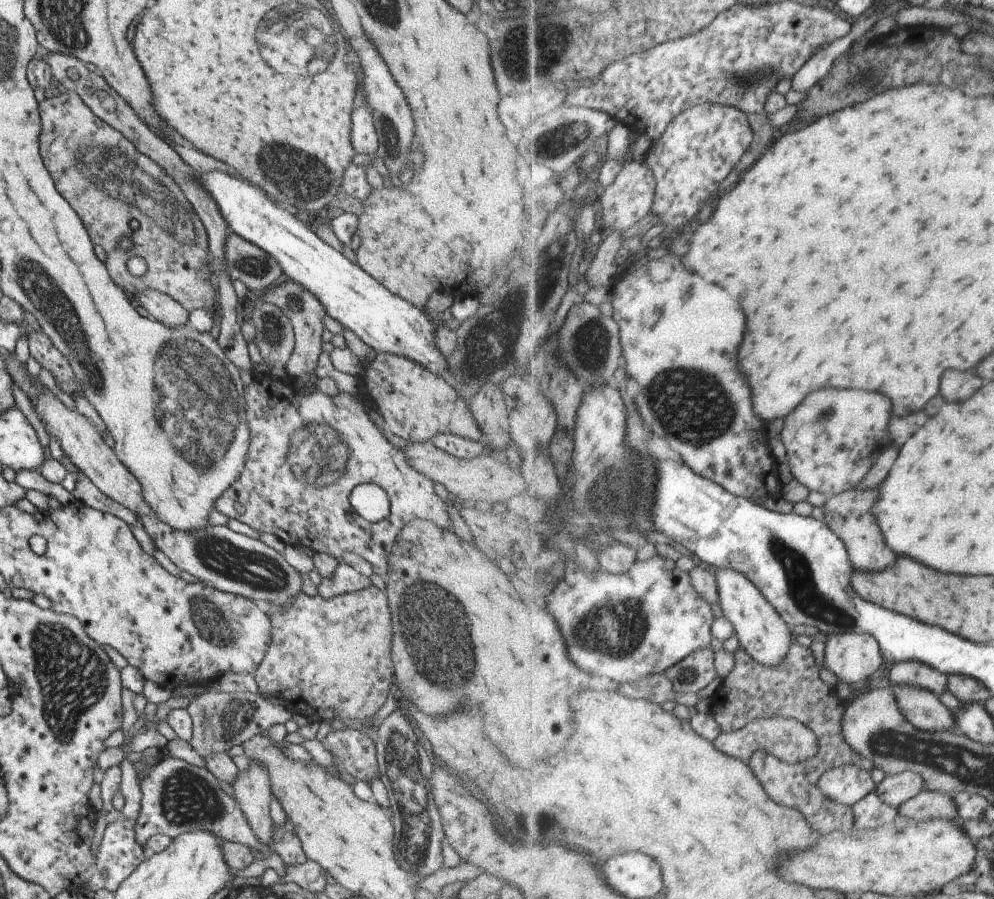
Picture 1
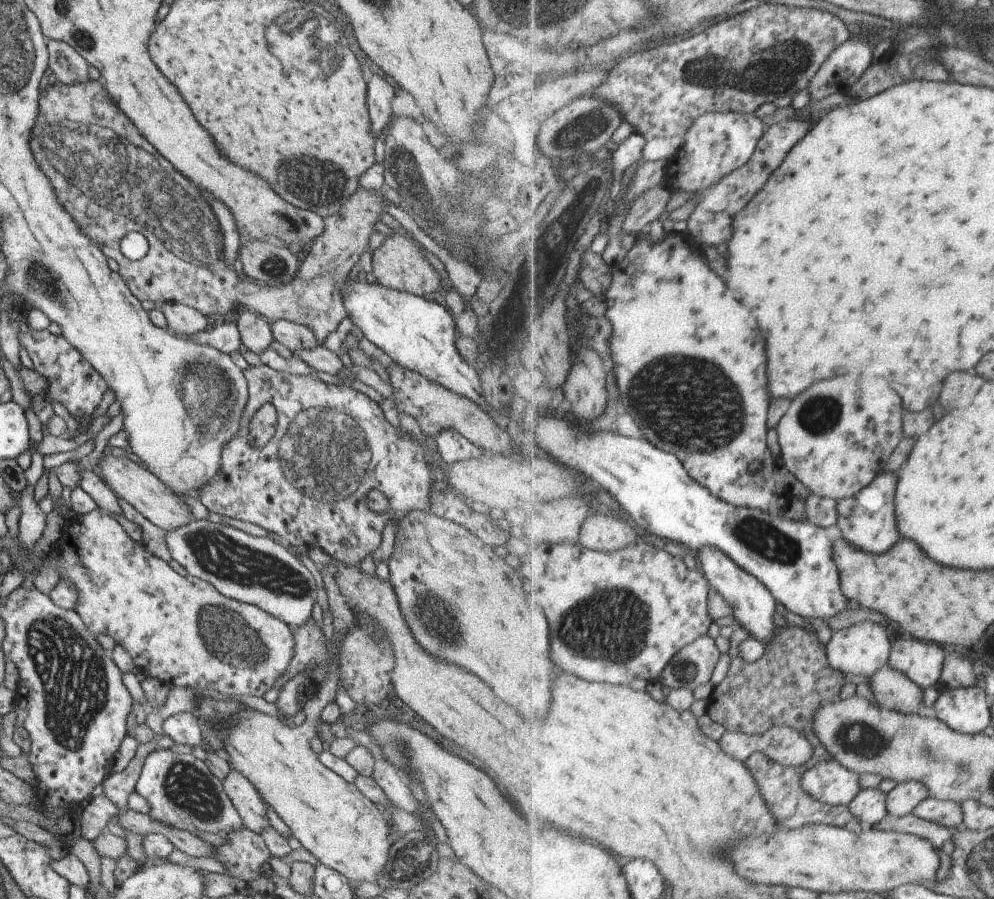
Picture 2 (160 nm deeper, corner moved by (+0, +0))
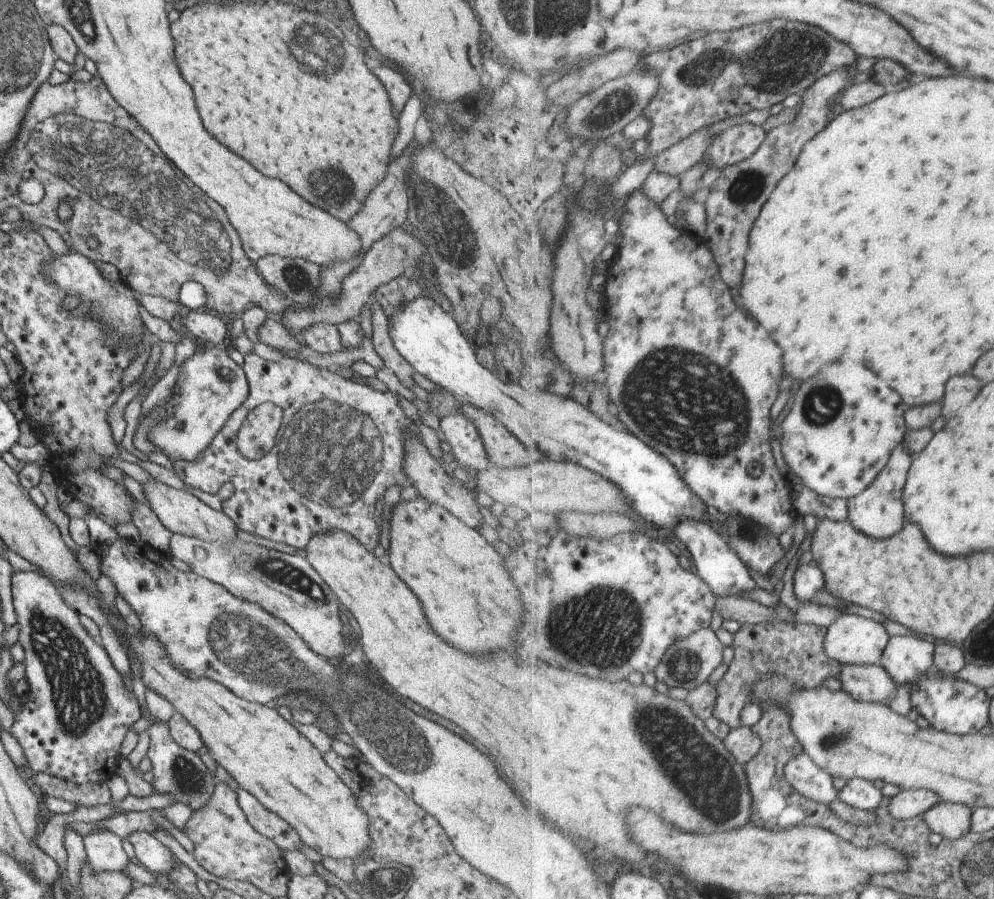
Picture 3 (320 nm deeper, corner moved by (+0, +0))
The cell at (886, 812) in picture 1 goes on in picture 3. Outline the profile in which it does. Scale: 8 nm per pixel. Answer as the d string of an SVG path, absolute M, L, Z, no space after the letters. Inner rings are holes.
M853 778L846 782L839 798L854 808L875 812L884 797L873 781Z

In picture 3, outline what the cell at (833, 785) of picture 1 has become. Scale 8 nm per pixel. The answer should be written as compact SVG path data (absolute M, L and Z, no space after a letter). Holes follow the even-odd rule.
M806 753L792 755L785 767L785 778L795 791L824 805L831 805L840 797L841 790L835 788L834 777Z

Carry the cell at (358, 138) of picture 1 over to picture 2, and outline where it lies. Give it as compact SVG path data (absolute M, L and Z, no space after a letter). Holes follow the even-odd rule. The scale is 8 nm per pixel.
M373 74L367 82L367 110L369 110L369 118L371 118L370 131L374 138L389 122L391 100L393 100L391 84L385 82L381 76Z

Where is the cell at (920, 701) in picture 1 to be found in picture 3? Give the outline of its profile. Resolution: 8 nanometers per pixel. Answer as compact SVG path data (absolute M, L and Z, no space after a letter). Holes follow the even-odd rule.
M843 665L842 672L837 678L842 685L842 691L849 694L852 698L862 699L864 702L889 702L893 698L897 685L894 680L887 673L885 668L878 665Z

